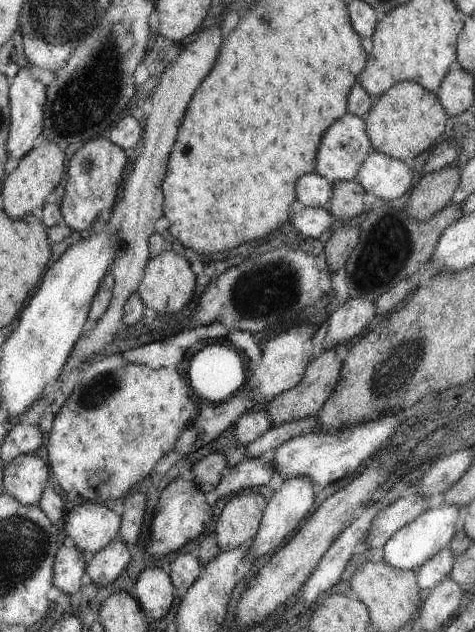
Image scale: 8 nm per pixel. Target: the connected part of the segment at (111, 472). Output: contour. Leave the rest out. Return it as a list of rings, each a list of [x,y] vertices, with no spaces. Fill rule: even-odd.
[[[126,364],[109,373],[98,374],[75,387],[52,421],[46,435],[50,475],[52,473],[64,493],[76,491],[90,502],[103,503],[124,497],[136,483],[150,476],[154,465],[174,448],[180,433],[190,426],[202,403],[190,389],[181,368],[152,369],[142,364]],[[94,471],[104,471],[106,479],[96,487],[84,487],[88,475]]]

